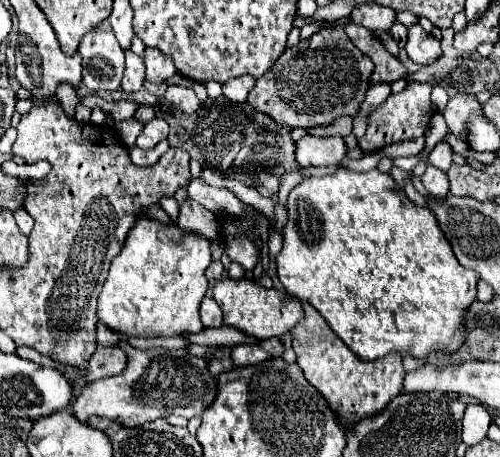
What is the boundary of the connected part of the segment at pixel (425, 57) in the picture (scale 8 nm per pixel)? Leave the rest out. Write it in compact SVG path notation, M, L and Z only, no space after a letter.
M414 25L408 29L408 43L406 43L406 51L408 57L414 63L420 65L430 65L436 59L440 59L442 49L440 49L440 41L436 41L430 33L426 33L420 25Z

